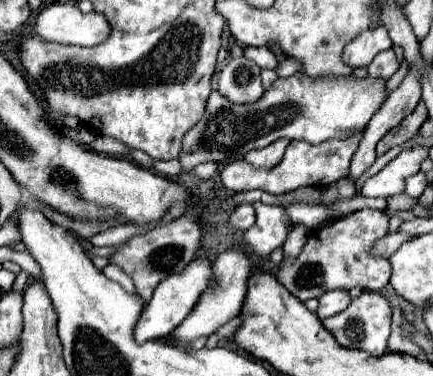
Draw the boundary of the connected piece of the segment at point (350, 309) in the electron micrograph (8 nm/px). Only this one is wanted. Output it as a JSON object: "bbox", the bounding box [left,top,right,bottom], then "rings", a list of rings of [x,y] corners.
{"bbox":[323,292,391,356],"rings":[[[361,292],[361,296],[351,300],[351,304],[339,312],[339,316],[325,318],[323,326],[335,336],[341,346],[359,348],[373,356],[381,356],[387,350],[387,338],[391,332],[391,306],[379,292]]]}

